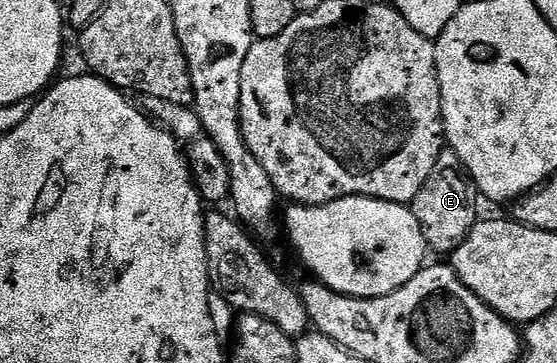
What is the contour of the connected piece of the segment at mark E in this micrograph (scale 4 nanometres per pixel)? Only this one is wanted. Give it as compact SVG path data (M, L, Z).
M435 168L434 173L420 187L420 195L409 204L409 208L416 215L416 223L420 223L420 231L424 235L429 252L446 253L452 255L468 239L472 227L480 219L478 201L480 194L474 182L461 168Z

